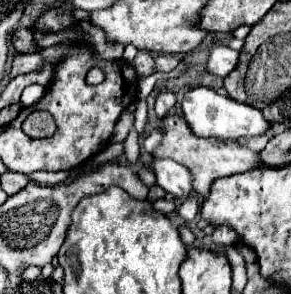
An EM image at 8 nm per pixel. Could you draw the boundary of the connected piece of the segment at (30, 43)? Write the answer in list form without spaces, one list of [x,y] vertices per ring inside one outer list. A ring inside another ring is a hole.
[[[16,28],[16,32],[12,34],[12,44],[20,54],[42,52],[42,48],[38,44],[34,46],[34,30],[32,28]]]

